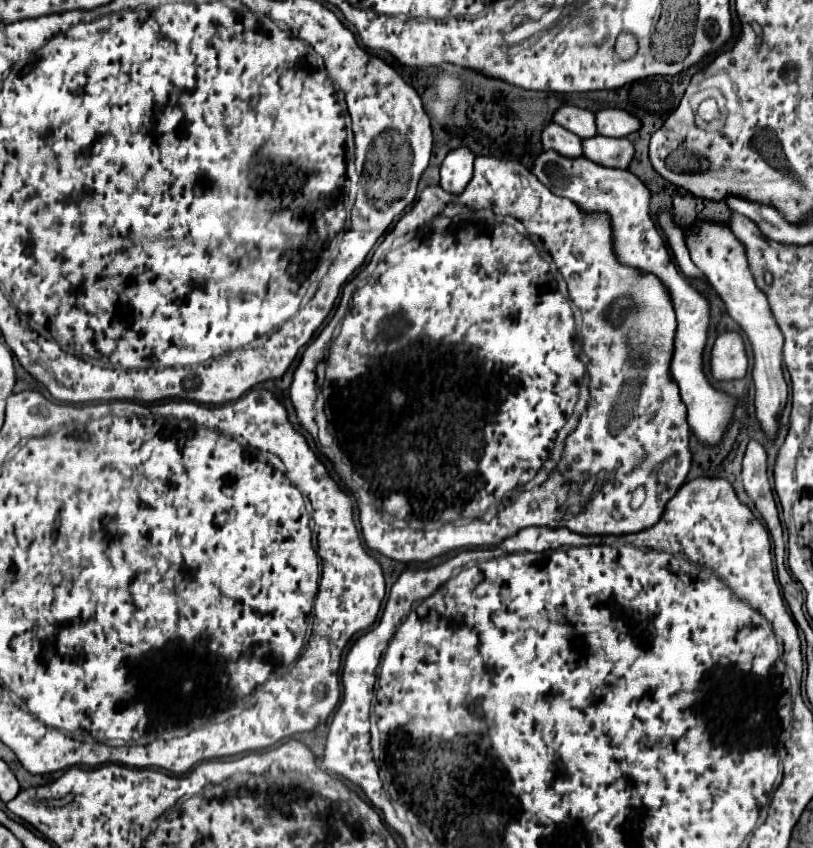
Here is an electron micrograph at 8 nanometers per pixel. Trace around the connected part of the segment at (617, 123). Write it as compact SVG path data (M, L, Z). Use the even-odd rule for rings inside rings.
M604 108L596 112L598 134L610 138L624 138L640 128L640 120L618 108Z

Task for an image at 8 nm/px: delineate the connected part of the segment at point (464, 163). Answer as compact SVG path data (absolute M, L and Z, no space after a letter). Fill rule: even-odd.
M470 148L450 150L440 168L440 186L448 192L462 192L472 178L474 154Z

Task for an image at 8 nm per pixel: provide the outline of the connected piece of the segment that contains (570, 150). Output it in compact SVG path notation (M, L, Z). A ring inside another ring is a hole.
M550 122L542 130L544 150L556 150L562 156L582 156L582 140L556 122Z

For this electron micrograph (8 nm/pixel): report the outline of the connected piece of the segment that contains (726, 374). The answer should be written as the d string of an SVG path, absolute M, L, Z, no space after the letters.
M728 332L716 338L710 354L710 372L716 382L728 382L744 378L748 368L748 358L744 352L744 342L736 332Z

